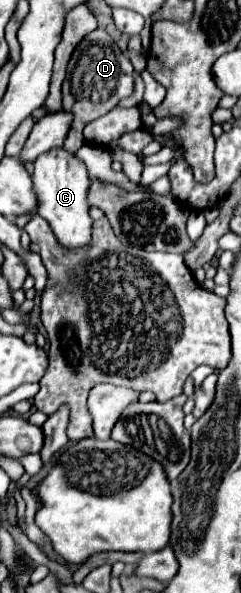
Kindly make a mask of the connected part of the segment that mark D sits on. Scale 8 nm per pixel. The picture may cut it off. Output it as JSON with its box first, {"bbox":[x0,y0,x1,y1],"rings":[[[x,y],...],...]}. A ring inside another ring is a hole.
{"bbox":[62,29,134,153],"rings":[[[104,29],[88,33],[76,45],[76,51],[72,53],[72,57],[68,61],[68,73],[66,73],[66,79],[62,85],[62,105],[66,111],[74,113],[72,129],[64,141],[64,147],[68,151],[76,153],[84,145],[84,135],[82,135],[84,125],[106,115],[112,107],[118,105],[118,101],[122,97],[132,95],[132,91],[134,91],[132,73],[134,71],[130,65],[132,63],[126,57],[126,53],[116,45],[116,41]],[[126,67],[130,67],[130,73],[126,71]]]}

